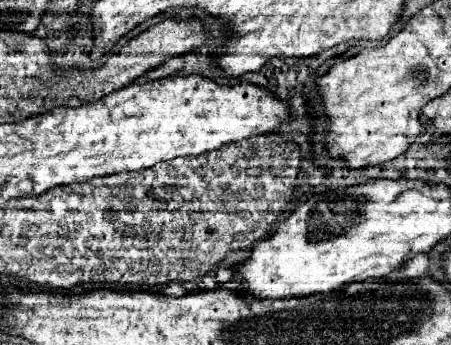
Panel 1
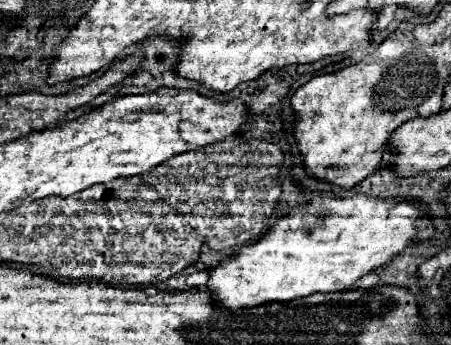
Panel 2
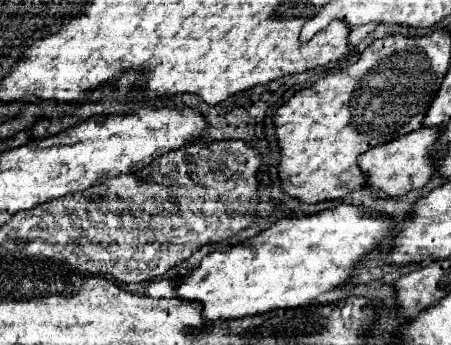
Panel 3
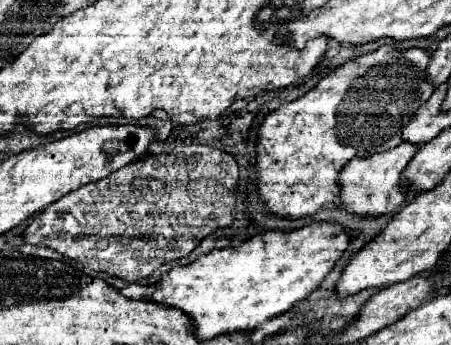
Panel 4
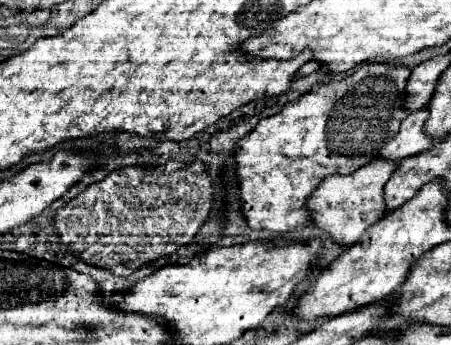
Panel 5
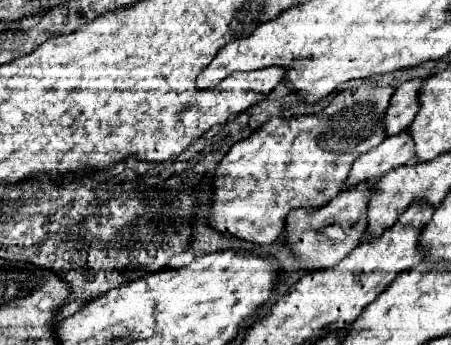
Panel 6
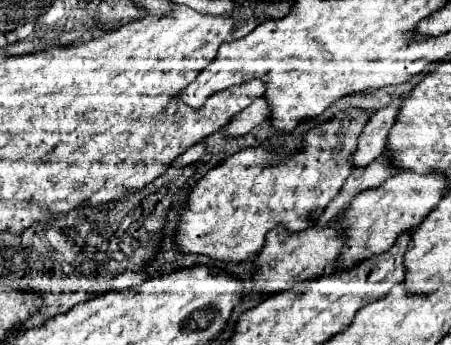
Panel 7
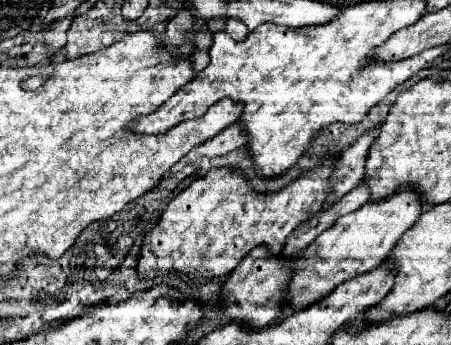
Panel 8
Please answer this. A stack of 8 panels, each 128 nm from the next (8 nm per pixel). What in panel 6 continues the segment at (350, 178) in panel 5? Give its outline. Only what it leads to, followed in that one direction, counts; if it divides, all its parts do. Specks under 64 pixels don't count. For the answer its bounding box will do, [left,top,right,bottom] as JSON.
[284,184,370,272]

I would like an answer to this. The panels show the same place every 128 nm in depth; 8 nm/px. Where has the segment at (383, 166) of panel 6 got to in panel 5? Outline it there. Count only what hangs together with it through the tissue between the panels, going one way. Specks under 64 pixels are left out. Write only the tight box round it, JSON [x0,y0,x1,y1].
[376,108,434,162]

